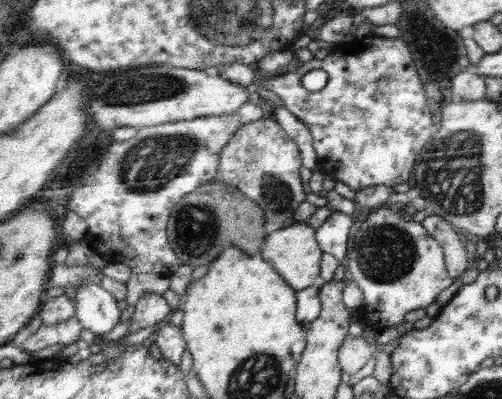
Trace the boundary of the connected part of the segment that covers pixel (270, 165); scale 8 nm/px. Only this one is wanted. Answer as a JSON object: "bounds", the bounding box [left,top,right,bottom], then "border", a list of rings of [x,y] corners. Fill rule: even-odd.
{"bounds":[219,119,308,233],"border":[[[277,119],[256,120],[242,125],[238,132],[232,136],[232,140],[226,144],[226,148],[221,154],[221,169],[219,179],[226,185],[234,185],[244,191],[246,195],[262,205],[268,217],[267,231],[274,233],[282,228],[286,228],[286,221],[292,219],[298,211],[298,207],[308,199],[308,191],[302,179],[303,154],[299,143],[288,135],[283,125]]]}

